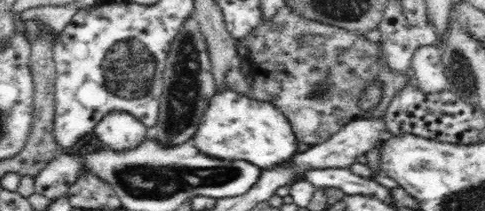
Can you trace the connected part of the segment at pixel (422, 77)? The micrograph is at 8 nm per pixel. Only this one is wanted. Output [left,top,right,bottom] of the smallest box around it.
[411,44,450,94]

